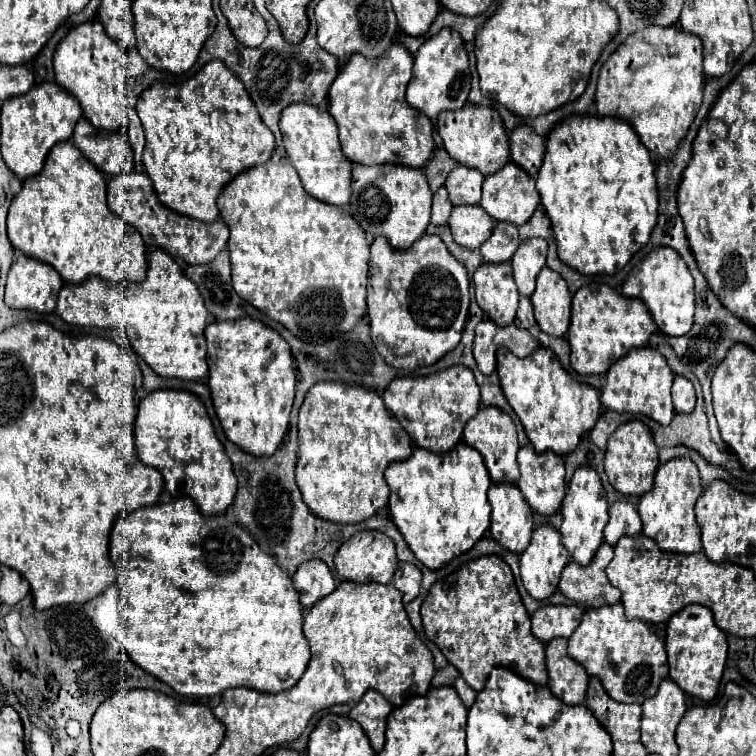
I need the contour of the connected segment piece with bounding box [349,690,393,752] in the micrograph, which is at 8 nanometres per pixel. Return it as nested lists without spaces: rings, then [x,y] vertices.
[[[367,690],[361,702],[353,706],[349,712],[349,718],[357,720],[361,728],[365,730],[371,746],[375,752],[381,752],[385,742],[385,720],[387,714],[393,710],[393,706],[375,690]]]

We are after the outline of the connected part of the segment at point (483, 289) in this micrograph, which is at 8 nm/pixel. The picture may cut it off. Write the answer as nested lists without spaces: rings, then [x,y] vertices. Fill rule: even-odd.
[[[481,264],[475,274],[475,300],[483,312],[499,326],[507,326],[515,320],[519,292],[513,280],[511,264]]]

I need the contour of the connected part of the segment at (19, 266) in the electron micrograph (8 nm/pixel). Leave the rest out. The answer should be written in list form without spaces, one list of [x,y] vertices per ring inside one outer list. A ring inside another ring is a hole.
[[[21,254],[7,274],[5,304],[17,310],[49,314],[55,310],[61,286],[63,280],[55,268]]]

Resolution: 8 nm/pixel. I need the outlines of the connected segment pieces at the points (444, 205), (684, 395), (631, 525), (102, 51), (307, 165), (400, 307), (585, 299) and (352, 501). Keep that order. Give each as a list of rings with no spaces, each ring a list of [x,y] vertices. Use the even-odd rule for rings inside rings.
[[[441,186],[435,196],[433,196],[433,214],[431,214],[431,224],[447,224],[449,216],[451,216],[451,200],[447,196],[447,190]]]
[[[675,376],[673,382],[673,406],[677,412],[691,412],[695,406],[693,382],[685,376]]]
[[[615,502],[609,506],[609,522],[605,526],[605,542],[615,546],[621,536],[635,536],[641,532],[641,518],[633,504]]]
[[[97,20],[93,22],[83,22],[75,26],[57,46],[53,54],[53,70],[55,70],[55,80],[71,92],[81,108],[83,116],[95,124],[95,128],[107,128],[107,130],[120,130],[125,127],[127,134],[141,134],[143,138],[131,138],[129,140],[141,140],[137,144],[131,142],[133,152],[135,152],[135,164],[143,164],[143,146],[145,146],[145,134],[141,120],[137,116],[136,102],[143,91],[139,91],[139,86],[127,86],[127,70],[129,70],[129,60],[127,60],[127,50],[123,50],[111,36],[107,36],[103,24]],[[141,148],[141,156],[137,156],[137,150]]]
[[[295,102],[281,112],[279,128],[287,156],[301,176],[305,190],[321,202],[345,206],[351,196],[351,162],[341,152],[339,132],[333,116],[319,106]]]
[[[423,234],[407,250],[397,250],[389,244],[385,236],[377,236],[371,244],[371,264],[369,264],[369,286],[367,286],[367,316],[371,326],[371,338],[379,354],[387,364],[395,368],[417,368],[419,364],[433,364],[453,350],[465,328],[469,316],[469,278],[467,270],[455,256],[447,252],[447,246],[439,236]]]
[[[591,282],[581,286],[573,294],[573,312],[567,330],[567,340],[571,344],[571,366],[579,374],[605,374],[619,356],[625,356],[631,348],[647,346],[653,330],[655,322],[651,320],[643,300],[621,296],[607,284]]]
[[[317,382],[299,410],[297,486],[315,516],[357,524],[387,504],[389,486],[383,472],[391,462],[405,460],[411,450],[411,438],[391,418],[375,390],[343,382]]]

